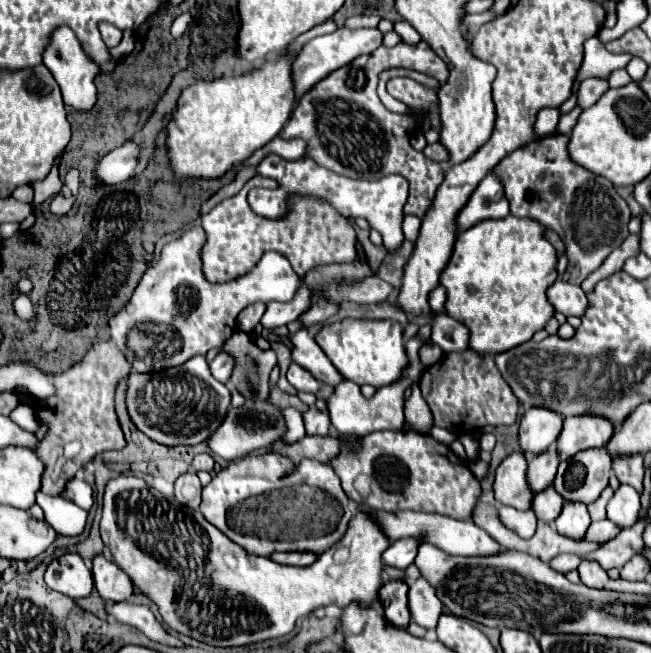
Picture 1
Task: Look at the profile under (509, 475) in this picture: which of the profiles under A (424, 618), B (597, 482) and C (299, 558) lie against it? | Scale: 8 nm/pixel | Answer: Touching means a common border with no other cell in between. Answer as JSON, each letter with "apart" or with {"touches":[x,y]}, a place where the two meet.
{"A":"apart","B":"apart","C":"apart"}

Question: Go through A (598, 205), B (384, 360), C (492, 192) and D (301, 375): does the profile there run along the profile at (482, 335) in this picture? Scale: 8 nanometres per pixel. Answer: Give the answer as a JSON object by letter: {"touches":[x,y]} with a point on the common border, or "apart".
{"A":{"touches":[529,218]},"B":"apart","C":{"touches":[484,219]},"D":"apart"}

